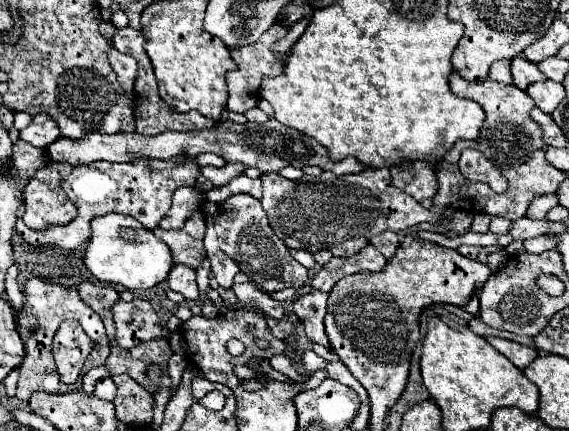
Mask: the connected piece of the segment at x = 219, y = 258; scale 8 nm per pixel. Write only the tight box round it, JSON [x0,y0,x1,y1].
[204,233,240,288]

